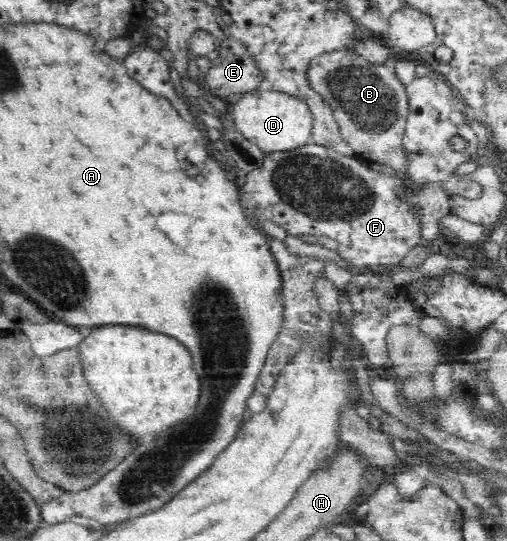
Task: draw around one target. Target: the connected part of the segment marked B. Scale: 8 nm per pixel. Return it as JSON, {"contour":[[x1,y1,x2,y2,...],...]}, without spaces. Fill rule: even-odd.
{"contour":[[349,46,316,56,312,59,307,75,311,87,322,95,326,104,331,106,342,138,355,150,356,157,367,162,378,162,378,164,390,166,395,173,403,175,410,162,403,145,409,113,409,98,407,86,404,86,396,76,394,66,396,66,396,58,388,57,385,64,374,64,360,56,353,46]]}

